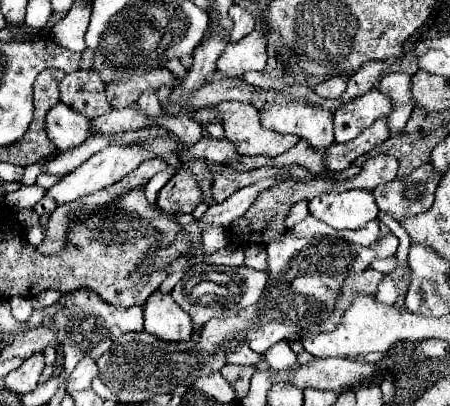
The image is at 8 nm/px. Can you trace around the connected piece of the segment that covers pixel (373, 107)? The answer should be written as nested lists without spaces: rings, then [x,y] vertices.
[[[377,88],[371,92],[365,92],[363,96],[357,96],[355,100],[349,100],[341,104],[335,110],[335,142],[349,142],[355,136],[359,136],[365,128],[369,128],[377,118],[389,116],[393,104],[391,100],[381,94]]]

